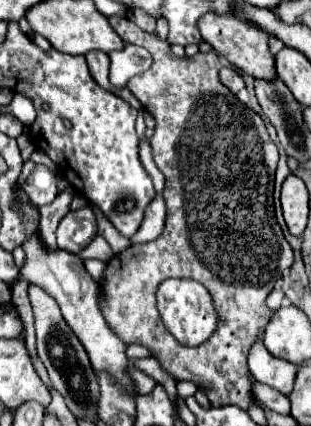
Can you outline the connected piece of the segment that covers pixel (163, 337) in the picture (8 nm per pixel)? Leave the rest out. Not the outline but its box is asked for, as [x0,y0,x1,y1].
[101,16,293,410]

